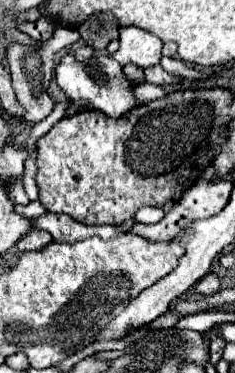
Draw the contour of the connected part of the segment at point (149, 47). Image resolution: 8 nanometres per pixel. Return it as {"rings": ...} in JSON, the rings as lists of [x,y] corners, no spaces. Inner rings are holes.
{"rings":[[[120,27],[120,49],[114,53],[114,59],[126,65],[124,73],[132,83],[144,83],[142,69],[158,65],[160,57],[162,41],[156,35],[138,27]]]}

